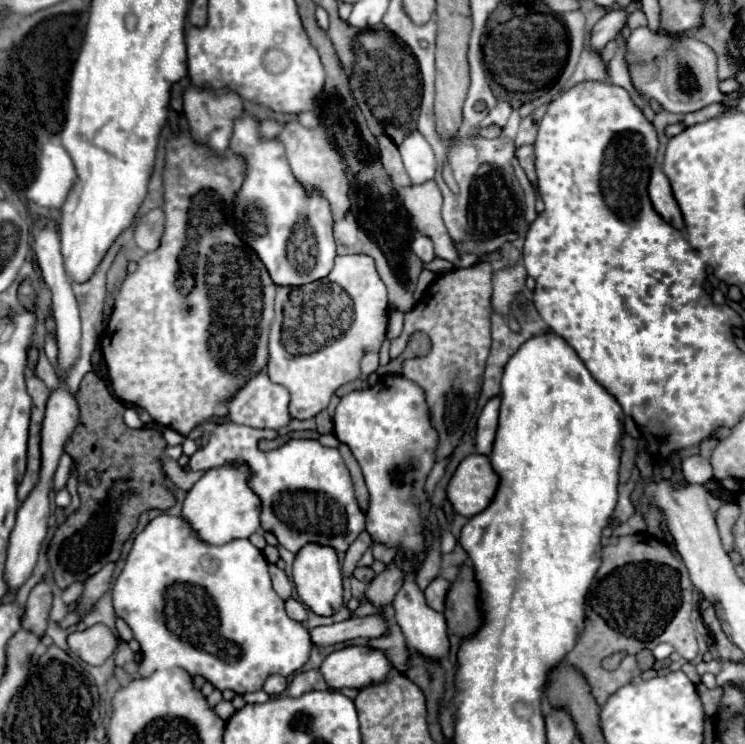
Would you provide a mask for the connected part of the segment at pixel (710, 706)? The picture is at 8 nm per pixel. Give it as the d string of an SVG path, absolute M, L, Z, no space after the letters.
M697 688L699 696L701 696L701 702L705 706L705 714L707 716L715 716L719 712L719 706L721 706L721 698L723 698L723 688Z

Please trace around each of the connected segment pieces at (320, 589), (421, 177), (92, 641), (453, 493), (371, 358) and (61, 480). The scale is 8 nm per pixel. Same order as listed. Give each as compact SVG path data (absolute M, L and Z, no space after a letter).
M307 544L295 556L293 564L293 582L299 594L299 600L309 606L319 616L331 616L343 608L343 582L341 568L337 562L337 554L333 548Z
M411 132L403 144L399 146L405 170L409 172L413 184L423 184L435 176L437 162L433 148L427 144L427 140L419 132Z
M95 624L83 632L71 632L67 638L71 654L89 666L101 666L115 650L117 640L103 624Z
M469 454L463 458L447 484L447 500L453 504L453 512L471 518L485 510L497 490L497 482L499 478L487 456Z
M367 352L361 360L361 372L363 372L363 378L367 378L371 372L375 372L379 366L379 354L377 352Z
M63 454L63 456L61 456L61 462L59 462L59 468L57 468L57 472L55 472L55 480L53 480L55 492L59 492L61 488L65 488L65 482L67 482L67 478L69 478L67 464L69 464L69 456Z

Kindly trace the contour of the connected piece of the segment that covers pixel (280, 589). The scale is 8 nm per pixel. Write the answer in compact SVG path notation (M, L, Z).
M269 564L269 574L271 574L271 580L273 580L273 590L275 590L283 600L291 598L293 586L291 586L287 574L285 574L281 568L277 568L275 564Z

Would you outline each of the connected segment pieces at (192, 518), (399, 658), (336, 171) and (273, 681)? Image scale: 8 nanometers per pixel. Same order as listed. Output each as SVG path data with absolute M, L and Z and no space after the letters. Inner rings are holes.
M221 466L207 470L201 480L187 492L181 518L197 532L205 544L227 544L229 540L249 538L259 530L259 498L247 486L247 466Z
M393 622L387 632L375 640L369 640L371 648L379 648L383 652L387 652L387 656L391 658L393 666L401 672L405 672L407 668L407 656L409 656L409 648L405 644L405 638L401 636L401 628Z
M289 120L283 128L283 132L279 134L279 138L287 148L287 160L291 164L293 174L297 176L297 180L305 188L309 188L309 186L319 188L327 196L335 218L345 216L349 210L349 198L347 198L349 184L347 184L347 176L345 176L345 164L343 164L343 158L339 156L339 152L335 148L331 148L327 132L315 130L315 128L305 128L299 120Z
M269 676L265 680L265 686L263 690L269 694L269 696L279 696L287 690L287 678L285 676Z

